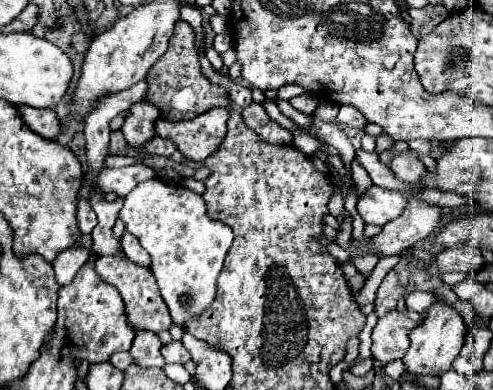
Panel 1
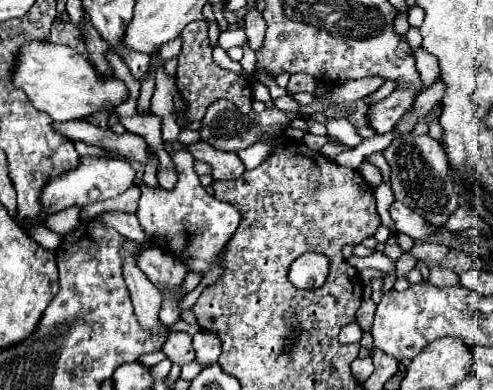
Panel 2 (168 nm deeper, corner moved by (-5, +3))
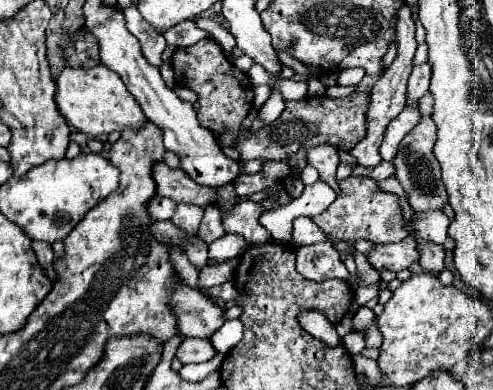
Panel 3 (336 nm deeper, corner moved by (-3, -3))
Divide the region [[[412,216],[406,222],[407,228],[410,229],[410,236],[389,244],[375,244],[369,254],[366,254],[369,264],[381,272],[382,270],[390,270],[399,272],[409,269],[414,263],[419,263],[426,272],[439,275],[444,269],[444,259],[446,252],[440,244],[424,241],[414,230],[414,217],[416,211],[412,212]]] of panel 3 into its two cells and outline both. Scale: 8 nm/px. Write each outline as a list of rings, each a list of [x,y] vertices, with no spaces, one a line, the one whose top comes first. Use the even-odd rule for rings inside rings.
[[[416,211],[412,212],[412,216],[406,222],[407,228],[410,229],[410,236],[415,238],[417,242],[417,251],[420,251],[420,258],[418,263],[426,272],[430,274],[439,275],[444,269],[444,259],[446,258],[446,252],[444,252],[443,246],[440,244],[434,244],[434,242],[424,241],[424,238],[420,238],[414,230],[414,217],[416,217]]]
[[[407,236],[401,242],[389,244],[375,244],[369,254],[366,254],[369,264],[381,272],[390,270],[399,272],[409,269],[420,258],[420,251],[417,251],[417,242],[413,236]]]

